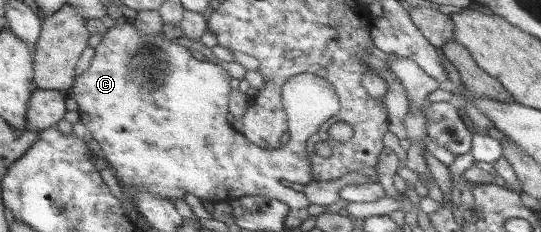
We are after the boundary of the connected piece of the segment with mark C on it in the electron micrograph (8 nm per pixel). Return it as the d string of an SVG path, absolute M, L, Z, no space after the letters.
M120 20L112 29L108 29L103 37L104 39L96 45L96 53L89 62L90 67L88 67L88 71L84 71L82 75L77 77L75 83L71 85L68 95L76 100L81 122L84 123L84 127L86 127L86 122L88 123L88 131L93 139L98 141L102 151L104 151L106 163L109 163L109 168L114 170L114 175L116 175L116 178L120 180L124 187L136 188L136 190L142 190L142 192L148 192L156 197L162 197L170 201L173 201L173 199L184 200L186 193L190 193L190 195L195 195L200 200L206 199L206 201L213 201L214 203L236 199L237 197L262 196L281 201L292 210L299 210L310 205L305 194L294 191L291 185L297 183L306 186L313 181L310 173L311 161L306 151L308 138L314 135L319 130L319 127L326 123L328 119L334 118L334 115L340 109L340 101L335 93L335 88L328 81L322 80L313 74L299 74L290 77L284 83L281 90L280 103L287 116L287 129L290 139L286 144L281 144L276 149L264 149L256 144L252 144L241 133L238 133L231 123L228 123L228 98L230 98L232 91L230 87L232 74L223 67L210 63L208 60L198 61L198 59L194 59L188 48L182 47L178 43L172 43L169 35L166 35L166 37L140 35L136 31L134 24L124 20Z

